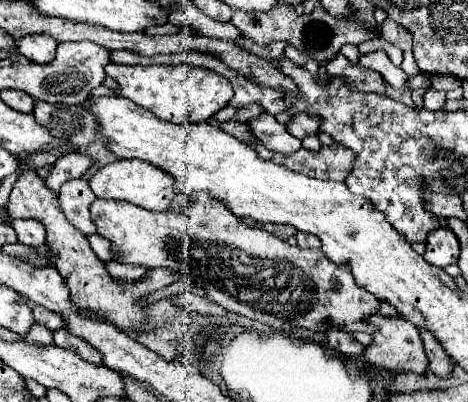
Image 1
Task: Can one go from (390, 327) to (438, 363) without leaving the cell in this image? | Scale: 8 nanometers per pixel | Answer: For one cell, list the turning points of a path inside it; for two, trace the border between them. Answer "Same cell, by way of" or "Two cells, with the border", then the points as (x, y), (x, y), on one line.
Two cells, with the border (419, 331), (420, 338), (422, 339), (425, 348), (425, 353), (427, 354), (428, 371)

